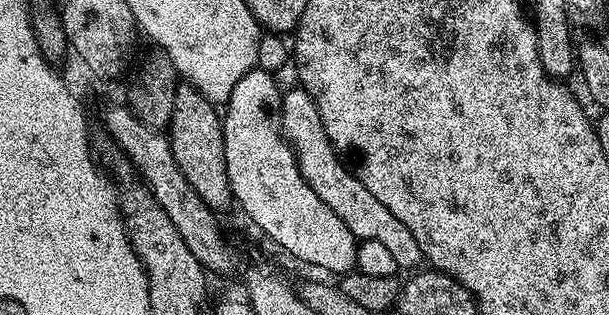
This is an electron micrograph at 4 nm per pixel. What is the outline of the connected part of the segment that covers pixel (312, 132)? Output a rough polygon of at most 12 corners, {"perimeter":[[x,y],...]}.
{"perimeter":[[282,96],[281,131],[307,187],[398,270],[422,264],[415,235],[333,150],[313,96]]}

